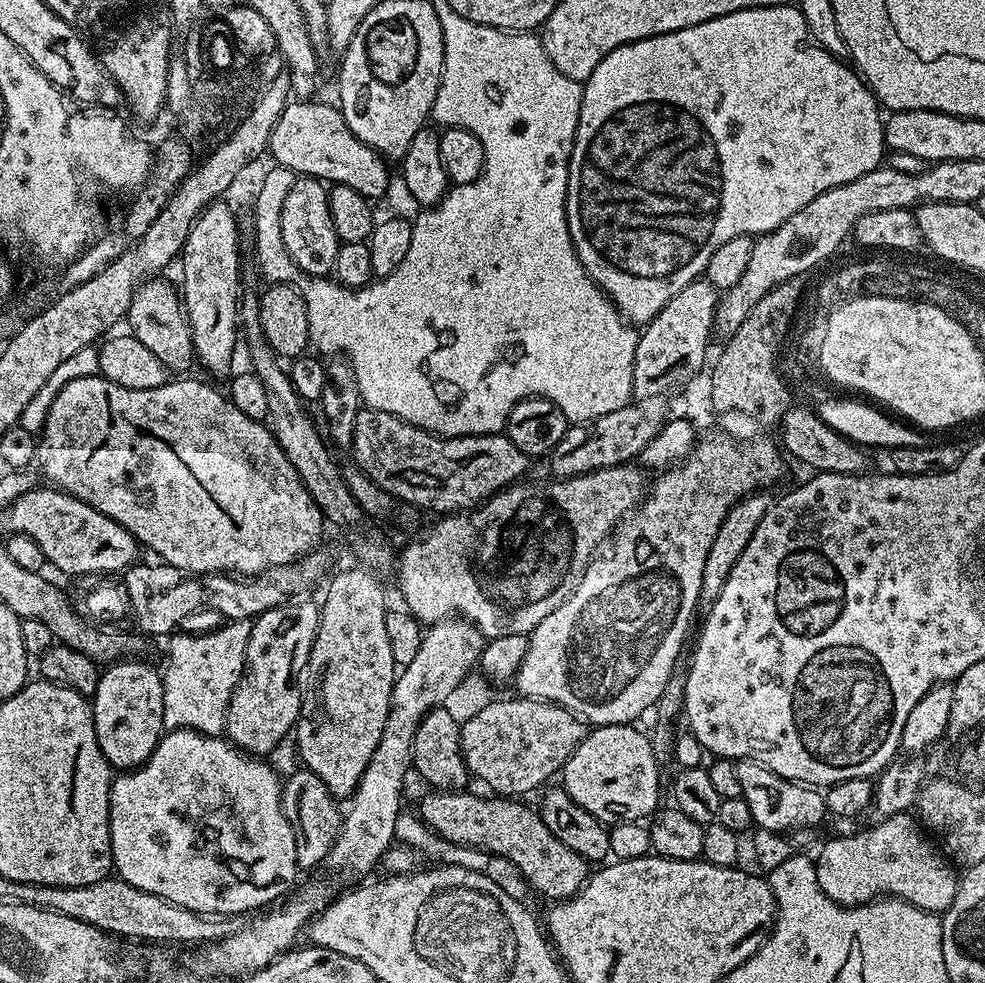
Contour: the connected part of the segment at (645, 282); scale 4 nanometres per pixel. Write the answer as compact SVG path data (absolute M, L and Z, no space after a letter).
M788 2L738 10L698 26L686 26L686 30L635 40L618 46L598 62L594 74L583 81L582 110L568 167L568 196L564 199L564 209L572 245L576 247L586 274L611 298L623 319L633 326L648 324L658 310L662 310L662 306L682 290L682 286L705 275L718 246L730 242L730 238L759 238L766 232L772 232L814 202L818 194L826 194L826 190L854 182L854 178L862 178L862 174L870 174L870 170L885 163L885 117L880 116L882 105L855 67L844 63L841 57L832 56L812 39L806 18L802 18L799 8Z

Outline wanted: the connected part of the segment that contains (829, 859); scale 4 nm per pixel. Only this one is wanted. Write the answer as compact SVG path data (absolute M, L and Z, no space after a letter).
M899 812L896 816L885 816L876 823L880 824L866 829L865 832L856 832L853 836L836 836L825 842L824 849L820 852L820 860L818 856L816 869L822 890L831 900L845 906L867 904L869 900L881 896L905 900L907 904L921 908L923 912L945 912L954 902L958 883L958 872L955 872L957 869L949 863L945 853L929 839L915 815Z

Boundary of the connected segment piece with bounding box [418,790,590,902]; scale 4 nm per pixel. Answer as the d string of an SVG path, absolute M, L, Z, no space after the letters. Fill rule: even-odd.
M472 790L463 792L427 793L418 809L418 816L437 835L452 843L471 845L509 860L536 892L549 896L549 901L559 902L575 896L584 887L590 875L589 861L582 859L570 846L558 842L542 822L535 807L527 808L516 798L497 798L495 795L475 796ZM496 799L496 800L495 800Z

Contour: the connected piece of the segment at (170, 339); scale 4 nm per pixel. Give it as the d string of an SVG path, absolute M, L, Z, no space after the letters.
M148 278L136 289L130 302L130 310L126 317L131 335L151 351L168 368L169 373L184 374L194 364L196 351L192 341L192 331L188 325L188 317L184 315L181 297L167 284L164 278Z

